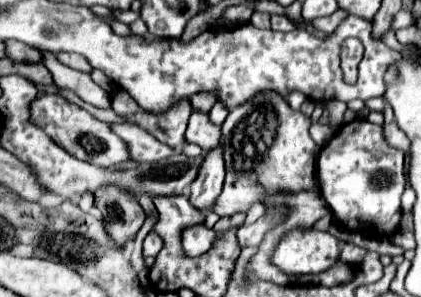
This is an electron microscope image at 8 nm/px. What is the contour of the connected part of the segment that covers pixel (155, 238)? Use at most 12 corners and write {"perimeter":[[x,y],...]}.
{"perimeter":[[153,231],[143,241],[143,257],[155,257],[163,239]]}

